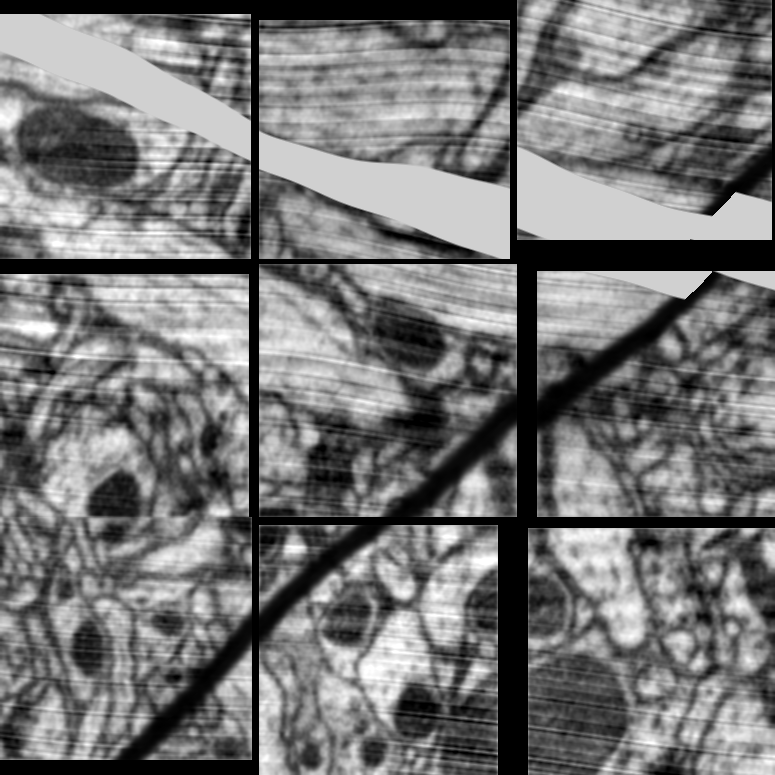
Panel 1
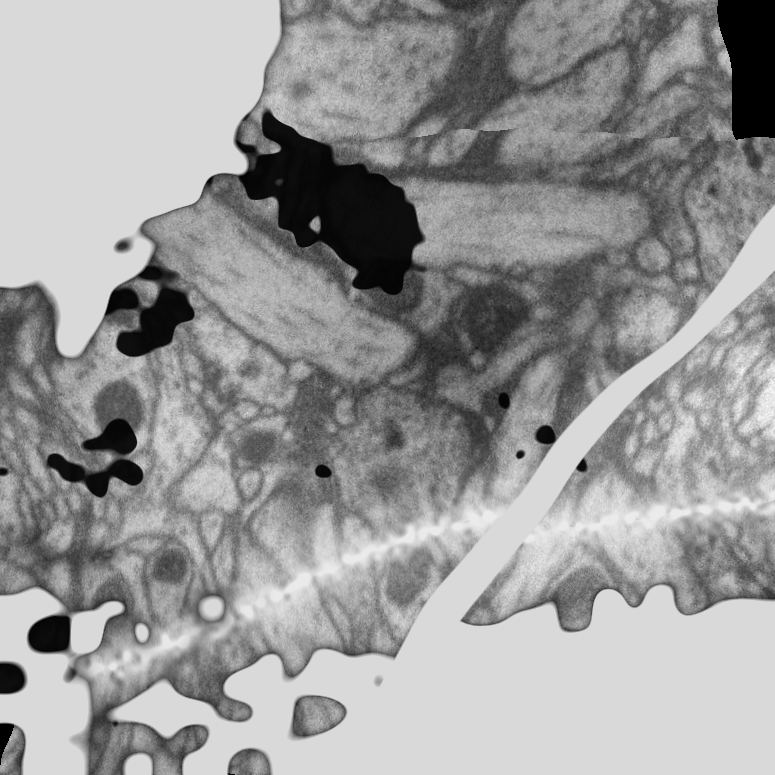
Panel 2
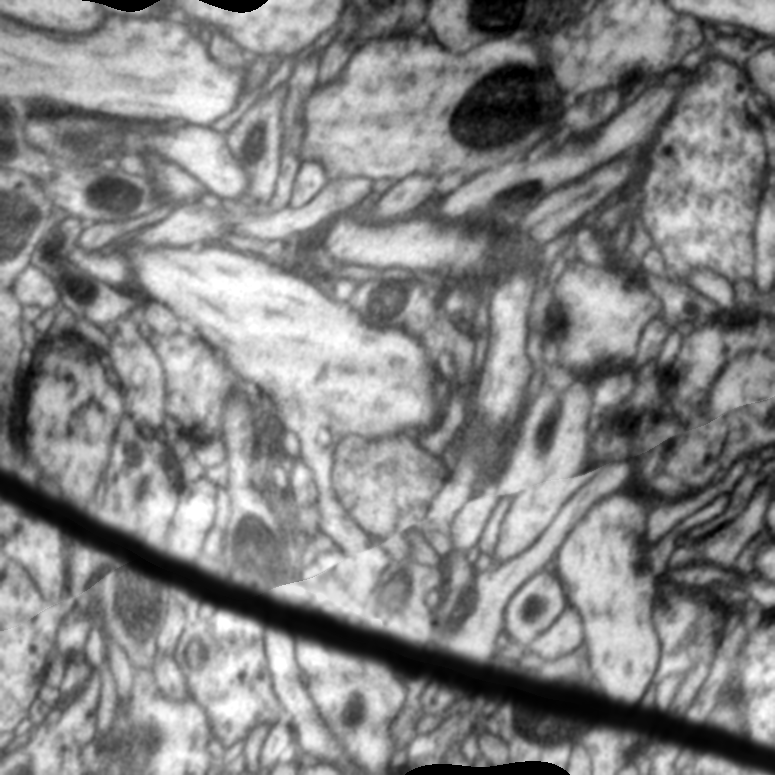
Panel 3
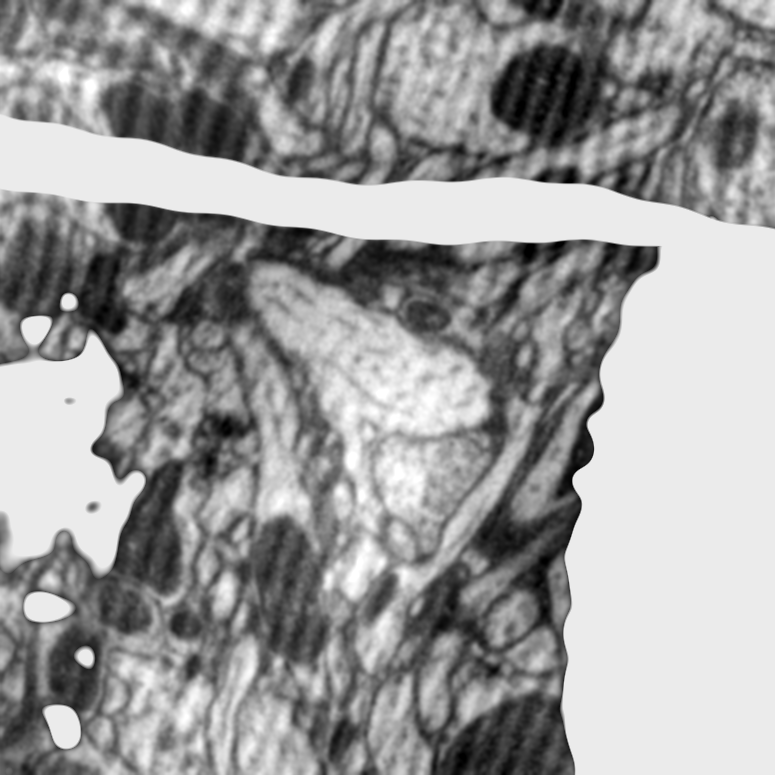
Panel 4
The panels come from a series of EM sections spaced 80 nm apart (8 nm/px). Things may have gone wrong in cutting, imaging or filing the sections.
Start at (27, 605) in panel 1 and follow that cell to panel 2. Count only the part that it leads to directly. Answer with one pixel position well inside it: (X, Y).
(60, 539)

